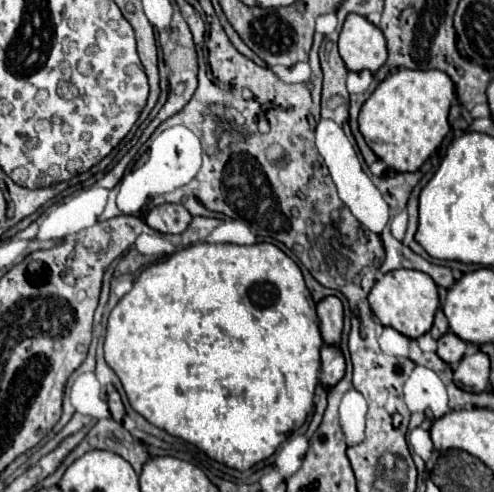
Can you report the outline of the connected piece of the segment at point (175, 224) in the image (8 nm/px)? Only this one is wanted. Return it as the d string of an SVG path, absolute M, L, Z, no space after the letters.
M160 204L148 210L144 220L160 234L182 234L188 228L192 216L182 204Z

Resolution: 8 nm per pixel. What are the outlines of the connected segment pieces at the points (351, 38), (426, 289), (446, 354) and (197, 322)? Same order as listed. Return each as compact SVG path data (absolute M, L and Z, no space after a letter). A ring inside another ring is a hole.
M348 14L338 38L340 56L348 70L376 72L386 62L386 38L364 16Z
M404 268L384 274L382 280L378 280L370 290L368 302L382 326L390 326L408 338L420 338L422 334L426 334L432 328L434 314L440 306L438 286L434 284L434 280L424 272Z
M448 332L444 334L440 340L438 340L438 350L436 354L450 366L456 366L462 358L464 358L464 352L466 352L466 342L460 340L456 334Z
M200 242L188 248L180 248L164 262L148 266L138 276L134 288L124 298L120 298L120 302L110 312L106 328L108 334L104 340L104 356L108 366L120 378L124 392L130 400L130 406L156 428L162 428L176 438L196 444L204 454L208 454L212 460L228 468L248 470L254 464L270 458L276 452L276 448L286 440L286 436L306 422L306 416L312 410L314 390L318 386L318 374L320 374L320 348L322 348L322 336L316 322L314 300L304 284L304 276L296 266L296 262L290 260L274 244L258 242L252 246L238 246L238 244Z

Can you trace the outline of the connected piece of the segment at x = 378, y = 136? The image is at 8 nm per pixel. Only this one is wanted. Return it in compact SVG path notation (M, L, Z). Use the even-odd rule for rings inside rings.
M394 70L364 102L358 124L360 132L386 168L416 172L448 134L448 110L454 100L454 84L440 70Z

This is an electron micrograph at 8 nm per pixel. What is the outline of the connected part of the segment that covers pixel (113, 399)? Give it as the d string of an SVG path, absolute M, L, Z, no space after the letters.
M116 390L108 392L108 408L110 408L112 418L114 418L116 422L122 422L122 418L124 418L124 404L122 404L120 394L118 394Z

